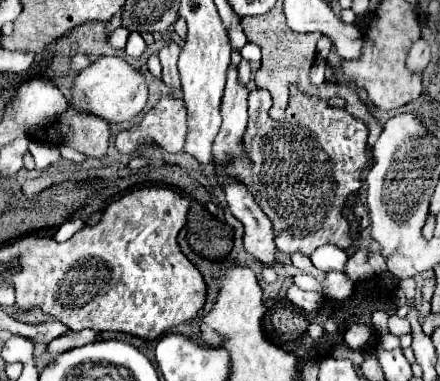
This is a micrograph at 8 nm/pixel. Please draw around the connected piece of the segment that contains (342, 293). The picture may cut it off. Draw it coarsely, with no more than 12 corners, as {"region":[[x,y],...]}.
{"region":[[330,272],[322,280],[328,298],[352,296],[352,282],[342,272]]}

